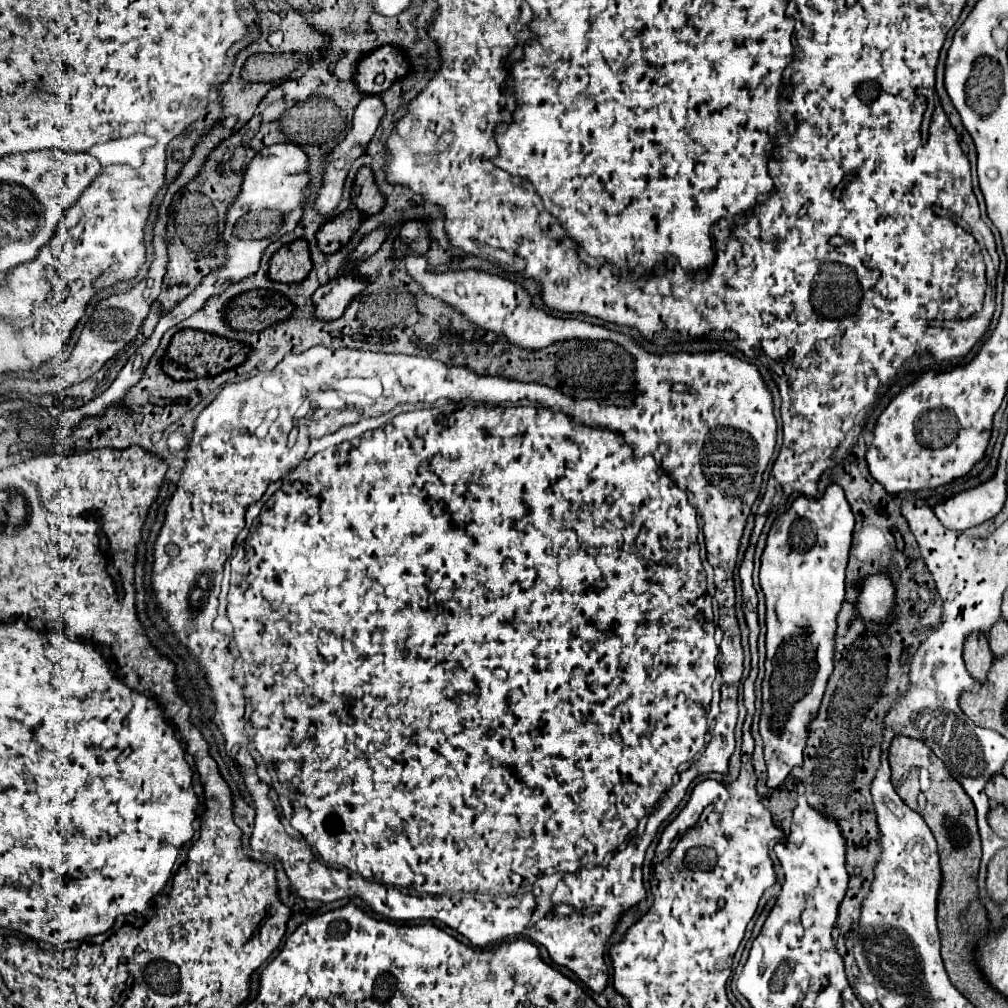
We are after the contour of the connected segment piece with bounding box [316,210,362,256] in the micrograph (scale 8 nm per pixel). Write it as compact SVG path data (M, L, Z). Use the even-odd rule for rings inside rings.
M346 210L344 214L338 214L328 222L324 222L324 226L320 226L316 234L318 248L328 256L340 250L344 244L348 244L352 234L358 230L358 224L360 224L358 216L362 220L362 214L358 214L358 210Z

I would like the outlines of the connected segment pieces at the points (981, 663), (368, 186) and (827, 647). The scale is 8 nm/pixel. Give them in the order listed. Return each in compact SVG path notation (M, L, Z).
M970 634L970 638L964 644L964 662L970 672L970 676L976 682L986 682L986 672L990 670L994 656L988 646L988 638L982 634Z
M360 168L358 170L358 178L354 182L356 186L360 186L360 194L358 194L358 200L354 202L354 206L358 206L358 210L364 214L364 216L372 216L372 214L378 214L378 210L382 210L382 194L378 192L376 184L374 184L374 176L372 176L372 170L370 168Z
M832 484L826 488L822 498L796 498L792 508L784 512L768 532L760 566L760 586L766 596L766 676L762 682L764 712L760 716L760 734L764 738L764 756L768 766L766 784L770 788L782 784L788 772L802 764L808 722L822 700L828 676L832 674L836 614L844 602L844 570L848 564L852 530L854 514L844 490Z

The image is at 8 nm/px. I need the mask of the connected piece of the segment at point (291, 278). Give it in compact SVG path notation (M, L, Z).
M294 240L284 244L268 262L268 278L274 282L300 282L312 268L310 250L306 240Z

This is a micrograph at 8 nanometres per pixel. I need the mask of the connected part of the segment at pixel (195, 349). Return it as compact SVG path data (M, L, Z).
M180 330L170 340L170 346L162 358L160 368L174 380L196 380L196 378L204 378L204 376L216 376L224 370L230 370L230 368L242 364L246 360L248 352L250 352L250 348L246 344L240 344L234 340L226 340L226 338L206 334L200 330Z

